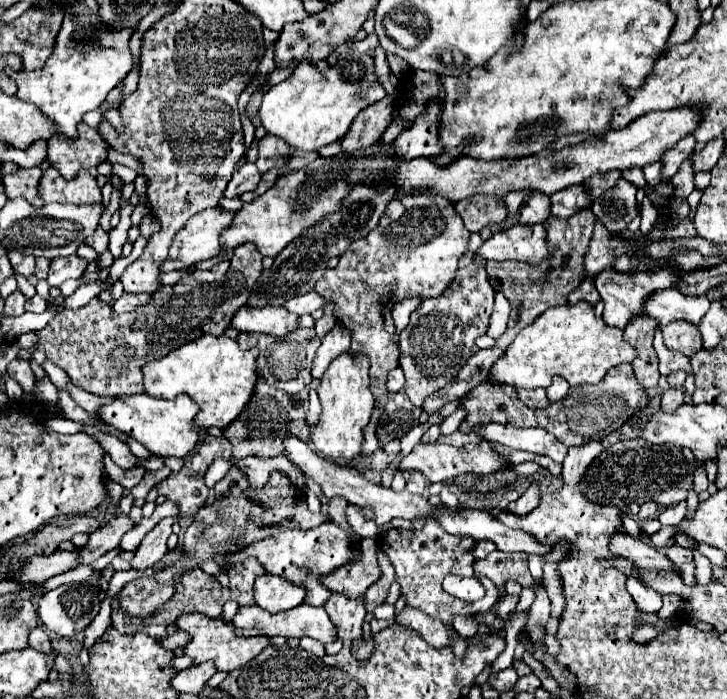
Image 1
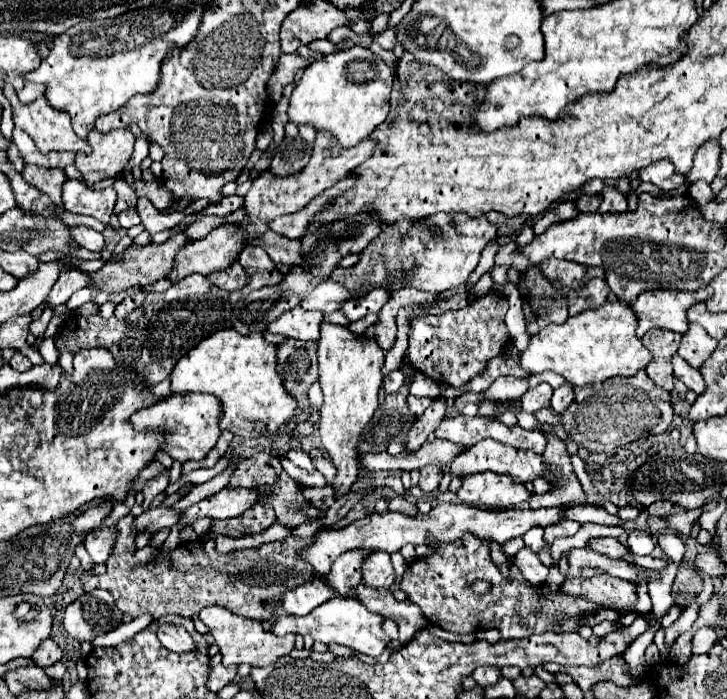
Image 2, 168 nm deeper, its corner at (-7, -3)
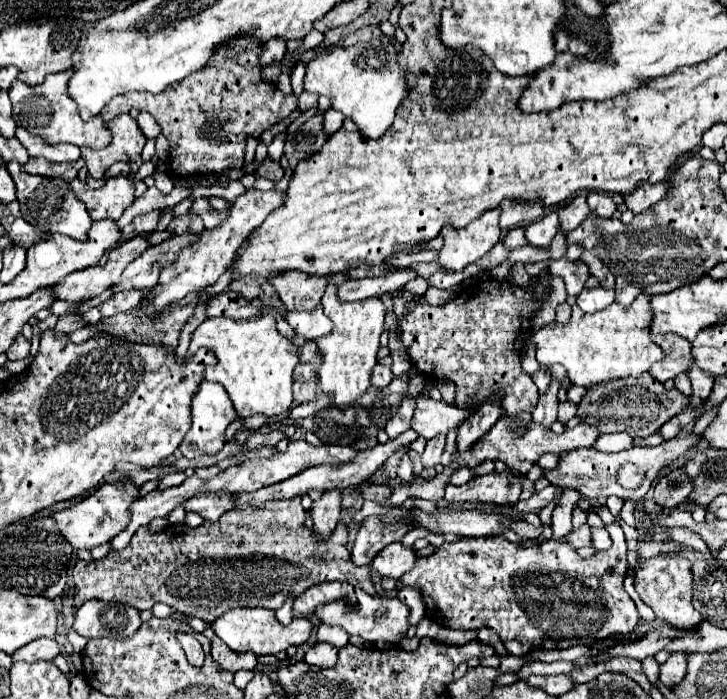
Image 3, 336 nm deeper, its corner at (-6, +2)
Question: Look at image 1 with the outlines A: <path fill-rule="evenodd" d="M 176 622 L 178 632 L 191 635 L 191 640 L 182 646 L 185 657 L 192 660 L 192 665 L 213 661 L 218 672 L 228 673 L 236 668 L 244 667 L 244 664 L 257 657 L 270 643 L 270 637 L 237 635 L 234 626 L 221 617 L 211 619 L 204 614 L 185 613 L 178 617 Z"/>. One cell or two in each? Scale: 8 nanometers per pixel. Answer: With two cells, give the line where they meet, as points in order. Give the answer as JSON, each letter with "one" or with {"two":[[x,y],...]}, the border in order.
{"A":"one"}

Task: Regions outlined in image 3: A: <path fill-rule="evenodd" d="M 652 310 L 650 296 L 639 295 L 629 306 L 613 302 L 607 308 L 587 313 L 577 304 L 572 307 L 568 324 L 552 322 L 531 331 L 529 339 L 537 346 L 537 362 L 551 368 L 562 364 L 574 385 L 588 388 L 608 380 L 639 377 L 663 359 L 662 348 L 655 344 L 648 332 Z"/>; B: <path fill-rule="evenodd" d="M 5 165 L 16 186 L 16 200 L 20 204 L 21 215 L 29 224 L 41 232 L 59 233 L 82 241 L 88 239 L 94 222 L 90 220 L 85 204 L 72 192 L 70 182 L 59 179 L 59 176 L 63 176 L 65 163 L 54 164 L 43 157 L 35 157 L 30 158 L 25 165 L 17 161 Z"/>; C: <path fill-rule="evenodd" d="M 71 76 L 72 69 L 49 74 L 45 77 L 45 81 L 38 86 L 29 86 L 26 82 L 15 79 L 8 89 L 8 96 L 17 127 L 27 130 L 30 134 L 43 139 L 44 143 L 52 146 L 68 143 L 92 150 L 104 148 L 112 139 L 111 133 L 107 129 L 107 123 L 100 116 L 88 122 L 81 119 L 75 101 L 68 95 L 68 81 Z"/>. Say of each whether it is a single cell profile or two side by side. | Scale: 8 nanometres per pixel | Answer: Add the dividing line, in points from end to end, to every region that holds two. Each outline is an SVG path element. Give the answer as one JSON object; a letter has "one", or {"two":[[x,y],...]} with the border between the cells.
{"A":"one","B":{"two":[[22,165],[21,168],[29,173],[58,178]]},"C":"one"}

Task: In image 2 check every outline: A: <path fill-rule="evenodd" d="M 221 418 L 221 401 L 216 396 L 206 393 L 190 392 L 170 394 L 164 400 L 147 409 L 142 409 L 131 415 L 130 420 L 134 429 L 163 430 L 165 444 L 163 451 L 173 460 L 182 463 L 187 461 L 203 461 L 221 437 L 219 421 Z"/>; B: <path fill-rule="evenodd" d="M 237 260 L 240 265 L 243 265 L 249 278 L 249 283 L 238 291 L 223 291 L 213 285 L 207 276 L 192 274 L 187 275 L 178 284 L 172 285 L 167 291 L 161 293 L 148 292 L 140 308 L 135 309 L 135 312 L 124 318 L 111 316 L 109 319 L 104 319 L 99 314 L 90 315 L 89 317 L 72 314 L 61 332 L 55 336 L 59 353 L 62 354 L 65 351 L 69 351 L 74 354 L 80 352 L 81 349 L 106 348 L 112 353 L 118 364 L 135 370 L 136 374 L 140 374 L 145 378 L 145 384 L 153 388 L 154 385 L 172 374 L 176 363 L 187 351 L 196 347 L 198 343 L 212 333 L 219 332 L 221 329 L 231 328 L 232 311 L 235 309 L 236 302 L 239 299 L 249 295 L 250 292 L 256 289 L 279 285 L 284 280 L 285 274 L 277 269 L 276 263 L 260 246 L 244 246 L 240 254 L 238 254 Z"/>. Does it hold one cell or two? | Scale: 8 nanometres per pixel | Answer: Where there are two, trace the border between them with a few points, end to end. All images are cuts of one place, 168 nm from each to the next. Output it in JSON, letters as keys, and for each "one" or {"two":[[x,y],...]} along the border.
{"A":"one","B":"one"}

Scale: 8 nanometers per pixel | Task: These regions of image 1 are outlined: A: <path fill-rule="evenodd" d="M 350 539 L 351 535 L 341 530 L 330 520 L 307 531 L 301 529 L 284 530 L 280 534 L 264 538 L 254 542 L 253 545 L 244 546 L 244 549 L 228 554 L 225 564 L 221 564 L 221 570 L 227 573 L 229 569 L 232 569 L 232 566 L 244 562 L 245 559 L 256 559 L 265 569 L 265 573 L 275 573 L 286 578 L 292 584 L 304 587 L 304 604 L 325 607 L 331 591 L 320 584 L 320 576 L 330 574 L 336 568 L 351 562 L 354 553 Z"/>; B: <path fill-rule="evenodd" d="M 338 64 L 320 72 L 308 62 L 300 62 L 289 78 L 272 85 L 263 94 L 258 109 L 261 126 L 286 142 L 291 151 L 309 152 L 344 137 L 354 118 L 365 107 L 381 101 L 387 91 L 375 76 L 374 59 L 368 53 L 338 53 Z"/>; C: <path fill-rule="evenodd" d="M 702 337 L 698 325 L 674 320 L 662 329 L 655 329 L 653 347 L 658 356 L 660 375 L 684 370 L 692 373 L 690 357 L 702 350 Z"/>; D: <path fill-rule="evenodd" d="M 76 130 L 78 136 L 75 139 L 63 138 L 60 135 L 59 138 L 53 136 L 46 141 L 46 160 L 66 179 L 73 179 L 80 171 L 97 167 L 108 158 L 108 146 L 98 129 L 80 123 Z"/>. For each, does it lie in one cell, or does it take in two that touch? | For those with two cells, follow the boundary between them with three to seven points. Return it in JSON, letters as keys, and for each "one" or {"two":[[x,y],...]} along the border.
{"A":"one","B":"one","C":{"two":[[662,329],[661,335],[664,344],[668,348],[689,357]]},"D":"one"}

